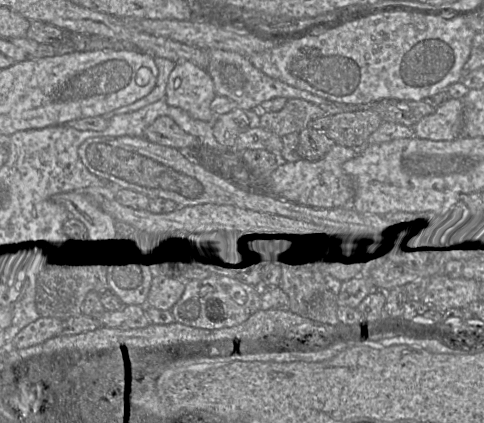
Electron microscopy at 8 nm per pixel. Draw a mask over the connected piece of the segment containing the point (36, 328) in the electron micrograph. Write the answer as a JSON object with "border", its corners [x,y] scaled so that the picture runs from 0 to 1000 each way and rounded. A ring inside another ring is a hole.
{"border":[[[83,749],[48,775],[27,801],[25,818],[52,825],[91,811],[128,790],[130,757],[107,749]]]}

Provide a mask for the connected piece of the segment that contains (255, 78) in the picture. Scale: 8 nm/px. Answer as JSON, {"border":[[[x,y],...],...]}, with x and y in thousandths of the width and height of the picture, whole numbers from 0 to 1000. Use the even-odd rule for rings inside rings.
{"border":[[[434,116],[434,147],[428,161],[428,170],[436,180],[446,225],[465,227],[492,248],[492,255],[502,260],[514,260],[527,251],[535,251],[541,241],[558,236],[570,229],[589,229],[593,234],[620,232],[643,241],[653,248],[667,248],[682,243],[680,236],[597,199],[579,189],[560,184],[558,180],[543,173],[539,165],[529,161],[512,139],[494,125]]]}

